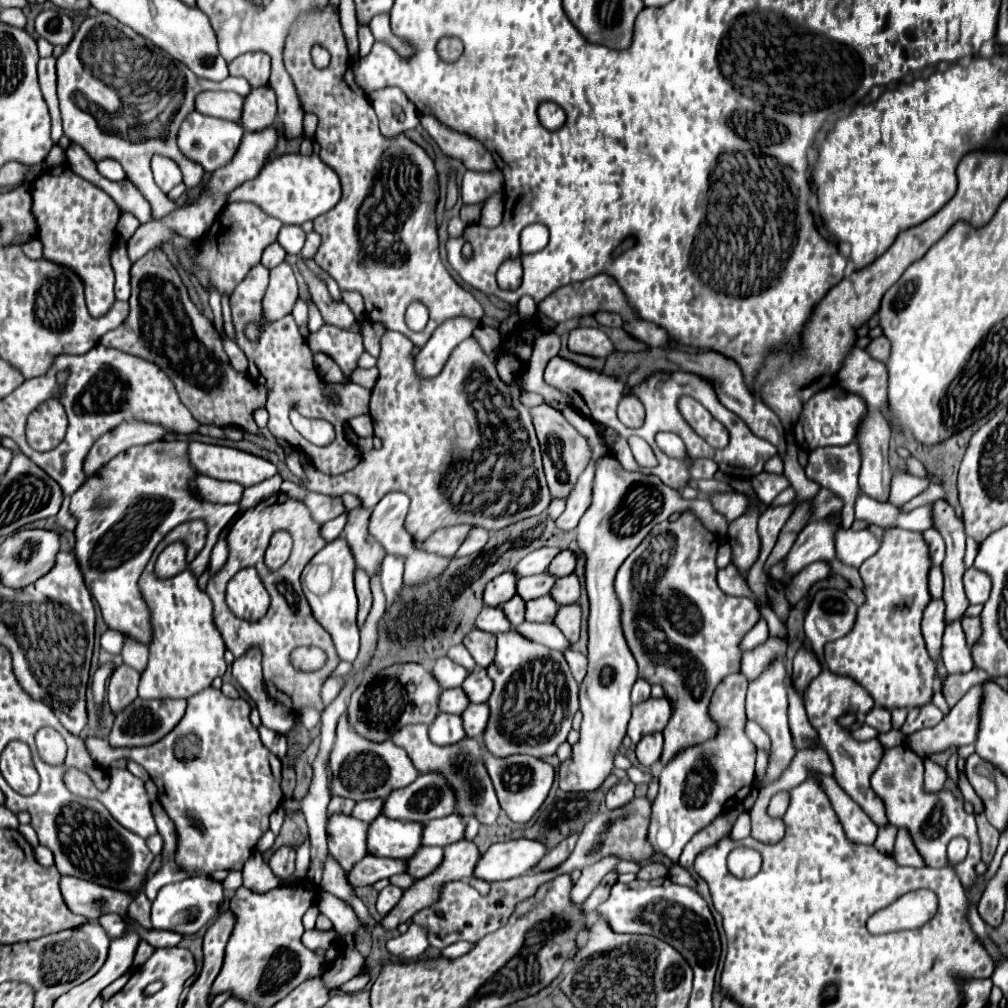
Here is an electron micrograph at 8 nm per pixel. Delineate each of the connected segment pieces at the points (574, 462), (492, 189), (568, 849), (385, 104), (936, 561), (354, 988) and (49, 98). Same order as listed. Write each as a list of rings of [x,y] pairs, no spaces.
[[[540,404],[530,408],[532,420],[534,420],[534,428],[540,440],[540,448],[542,448],[542,460],[544,460],[544,474],[548,480],[548,488],[552,492],[552,496],[558,498],[566,498],[570,488],[574,486],[574,482],[578,480],[578,476],[584,472],[584,468],[588,466],[590,458],[592,458],[592,448],[588,438],[584,438],[566,418],[560,410],[548,406],[548,404]]]
[[[498,168],[488,172],[465,172],[464,180],[460,186],[460,196],[464,204],[476,204],[484,202],[496,192],[502,192],[504,188],[504,176]]]
[[[570,836],[568,840],[564,840],[564,844],[558,844],[554,850],[550,850],[534,868],[532,872],[548,872],[548,870],[556,870],[560,864],[564,864],[568,860],[568,856],[574,850],[578,836]]]
[[[380,88],[370,92],[368,98],[384,136],[396,136],[396,132],[406,132],[420,124],[420,112],[400,88]]]
[[[930,528],[930,530],[924,530],[924,540],[926,540],[926,544],[928,544],[928,548],[930,548],[930,560],[932,560],[932,566],[940,566],[942,564],[942,560],[944,560],[944,540],[942,540],[942,536],[934,530],[934,528]]]
[[[356,976],[356,978],[352,978],[350,982],[346,982],[344,986],[342,986],[342,992],[358,992],[358,990],[362,990],[366,984],[368,984],[368,976]]]
[[[54,56],[39,59],[38,81],[44,100],[48,104],[49,114],[52,116],[52,142],[58,144],[58,140],[64,136],[64,130],[62,130],[62,118],[60,118],[60,108],[58,108],[56,58]]]

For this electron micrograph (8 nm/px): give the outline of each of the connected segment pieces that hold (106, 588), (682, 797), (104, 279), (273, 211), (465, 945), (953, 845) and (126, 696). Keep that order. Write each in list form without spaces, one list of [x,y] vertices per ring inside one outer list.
[[[158,440],[114,456],[96,474],[72,494],[70,512],[76,516],[76,546],[74,554],[80,560],[84,582],[98,602],[104,622],[122,634],[128,634],[144,644],[150,640],[148,608],[138,590],[138,578],[148,564],[158,542],[188,520],[204,520],[208,538],[200,554],[189,564],[194,574],[202,574],[208,566],[212,546],[220,530],[234,518],[238,504],[214,504],[200,500],[190,488],[198,472],[190,464],[186,440]]]
[[[742,674],[726,676],[714,690],[710,702],[710,716],[720,724],[720,734],[710,742],[676,754],[676,758],[664,766],[660,774],[660,790],[656,796],[658,802],[654,800],[650,814],[648,844],[674,862],[678,862],[682,848],[696,832],[708,826],[718,814],[742,804],[754,788],[756,746],[744,736],[746,688],[748,680]]]
[[[66,164],[46,168],[32,184],[34,212],[40,222],[38,238],[44,244],[44,258],[56,260],[76,272],[86,286],[86,302],[92,316],[104,316],[116,302],[110,248],[116,236],[120,206],[98,186],[74,174]]]
[[[284,154],[276,160],[266,162],[262,172],[254,178],[238,186],[228,194],[228,202],[252,202],[260,206],[268,216],[282,220],[284,224],[304,224],[306,220],[314,220],[320,214],[332,210],[342,198],[340,178],[328,164],[320,160],[318,154],[302,156],[302,154]]]
[[[454,942],[454,944],[446,946],[446,948],[442,948],[440,956],[444,956],[444,958],[458,958],[458,956],[466,954],[470,948],[472,948],[470,942]]]
[[[954,838],[954,840],[948,844],[948,848],[950,848],[950,862],[954,864],[954,862],[964,860],[964,856],[966,856],[966,852],[968,852],[968,842],[966,842],[964,838]]]
[[[126,664],[118,666],[108,682],[108,704],[112,708],[114,714],[122,712],[128,704],[132,704],[138,698],[138,680],[140,680],[140,672],[136,672],[134,668],[128,668]]]

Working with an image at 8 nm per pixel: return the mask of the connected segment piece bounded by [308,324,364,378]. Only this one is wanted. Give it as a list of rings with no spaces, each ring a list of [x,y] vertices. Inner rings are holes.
[[[328,324],[308,336],[308,346],[316,352],[328,354],[340,366],[346,378],[352,376],[352,372],[358,368],[358,358],[364,354],[360,334],[352,334]]]

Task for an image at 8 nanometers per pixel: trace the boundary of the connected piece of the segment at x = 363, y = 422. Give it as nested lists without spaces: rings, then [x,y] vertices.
[[[369,415],[362,416],[357,424],[357,428],[352,429],[359,437],[368,437],[373,435],[373,423]]]

